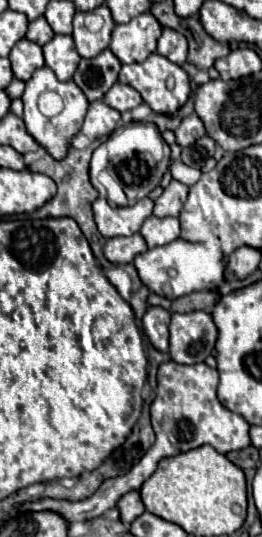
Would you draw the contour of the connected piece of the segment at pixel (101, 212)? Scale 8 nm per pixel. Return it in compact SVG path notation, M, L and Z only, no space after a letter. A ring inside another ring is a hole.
M98 198L94 204L94 220L104 238L114 236L132 236L140 230L142 222L152 214L154 202L150 198L142 198L132 206L110 206L106 198Z

